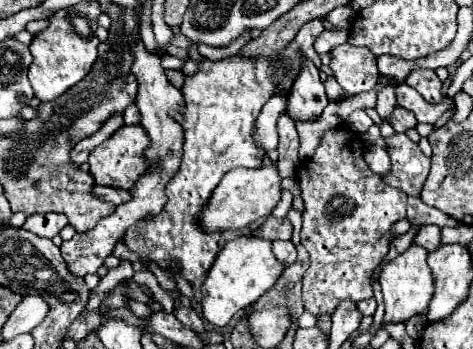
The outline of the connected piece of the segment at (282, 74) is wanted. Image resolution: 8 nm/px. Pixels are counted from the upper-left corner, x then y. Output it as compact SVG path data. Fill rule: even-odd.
M320 18L306 22L294 40L280 52L270 56L228 56L220 62L202 58L196 74L186 76L180 88L184 96L184 108L172 110L170 116L184 128L184 154L178 172L172 174L166 184L166 206L160 214L150 216L142 228L132 226L124 240L126 246L142 256L142 260L154 260L160 268L176 276L168 264L176 258L180 274L192 282L208 272L216 254L220 234L204 234L196 224L196 214L208 202L212 190L218 186L222 176L232 168L260 168L264 150L254 140L254 122L262 106L278 90L290 90L296 76L302 70L302 58L308 58L320 68L320 58L312 48L314 38L322 34L324 24Z

